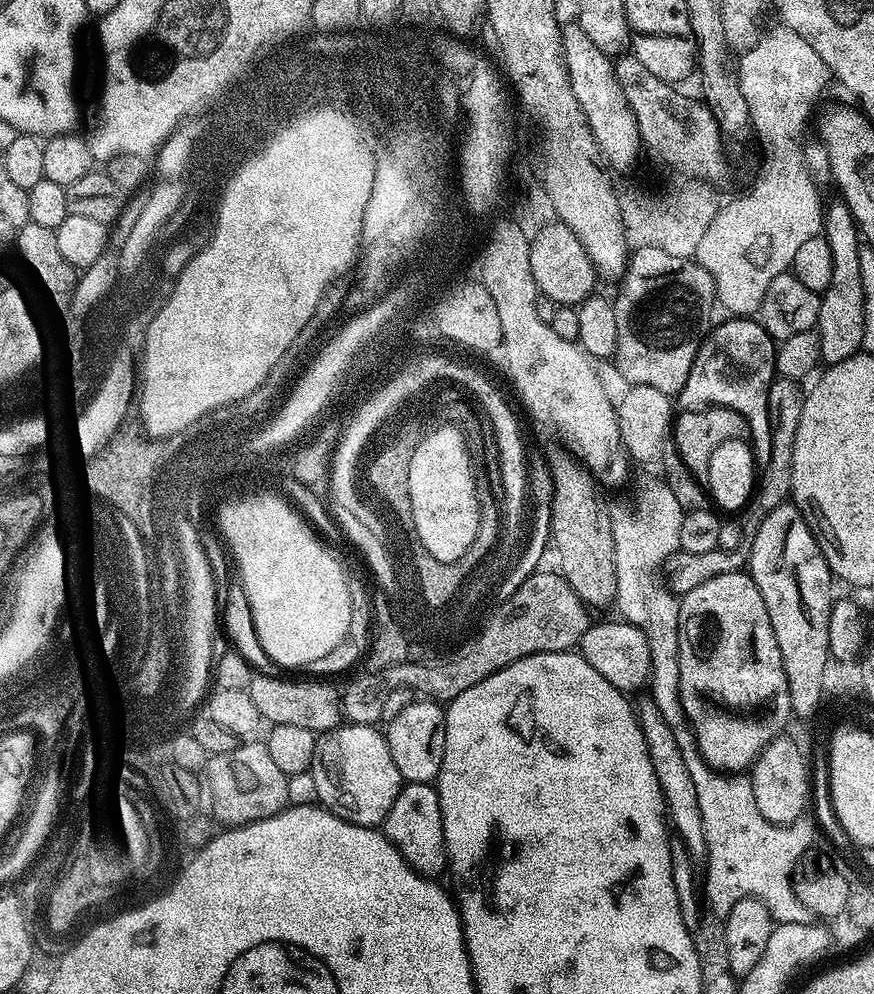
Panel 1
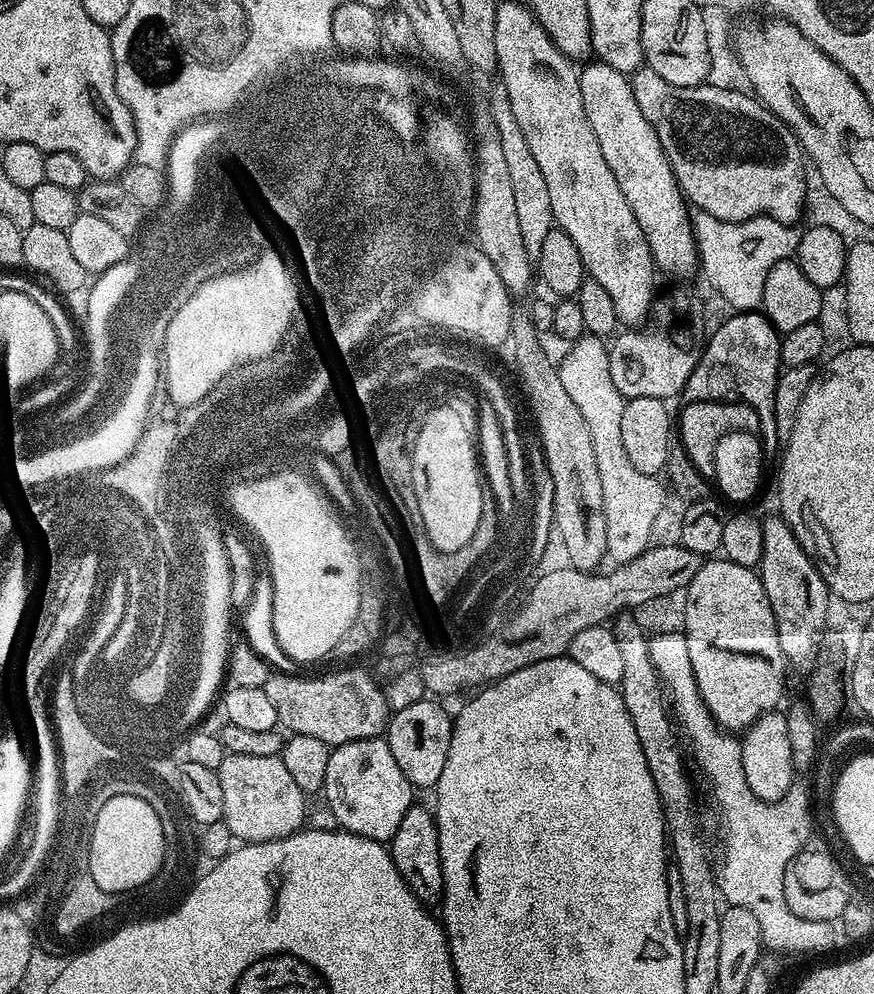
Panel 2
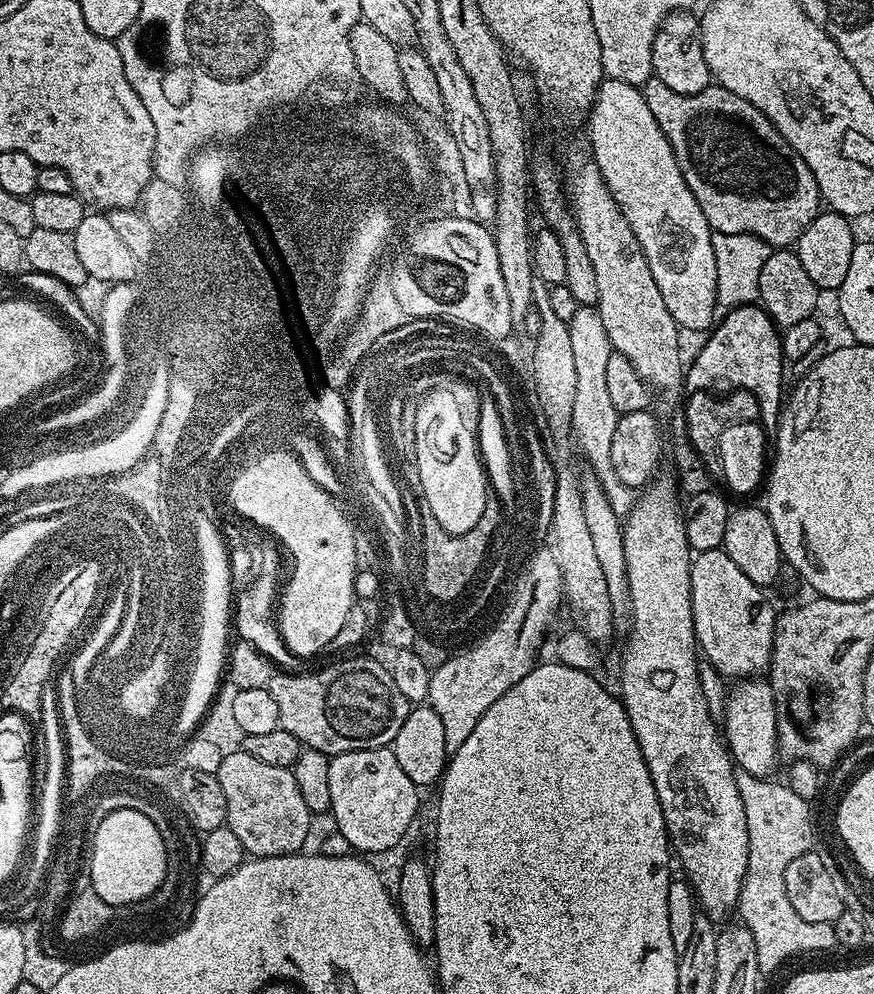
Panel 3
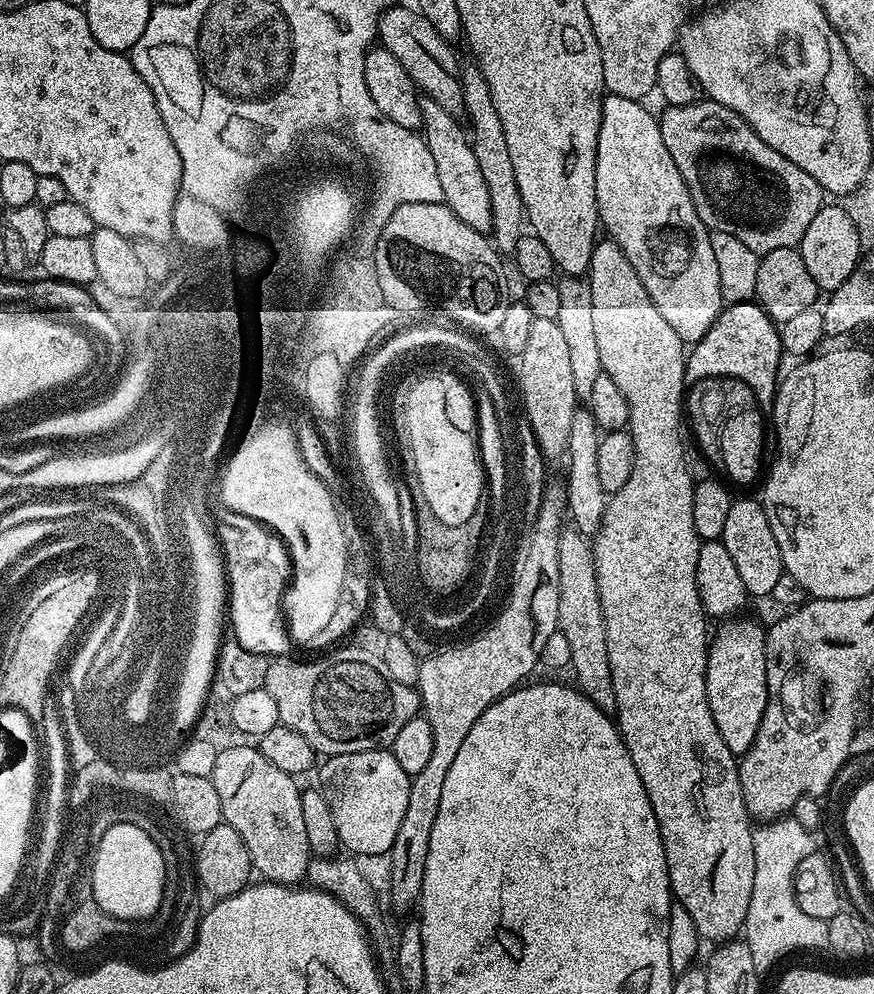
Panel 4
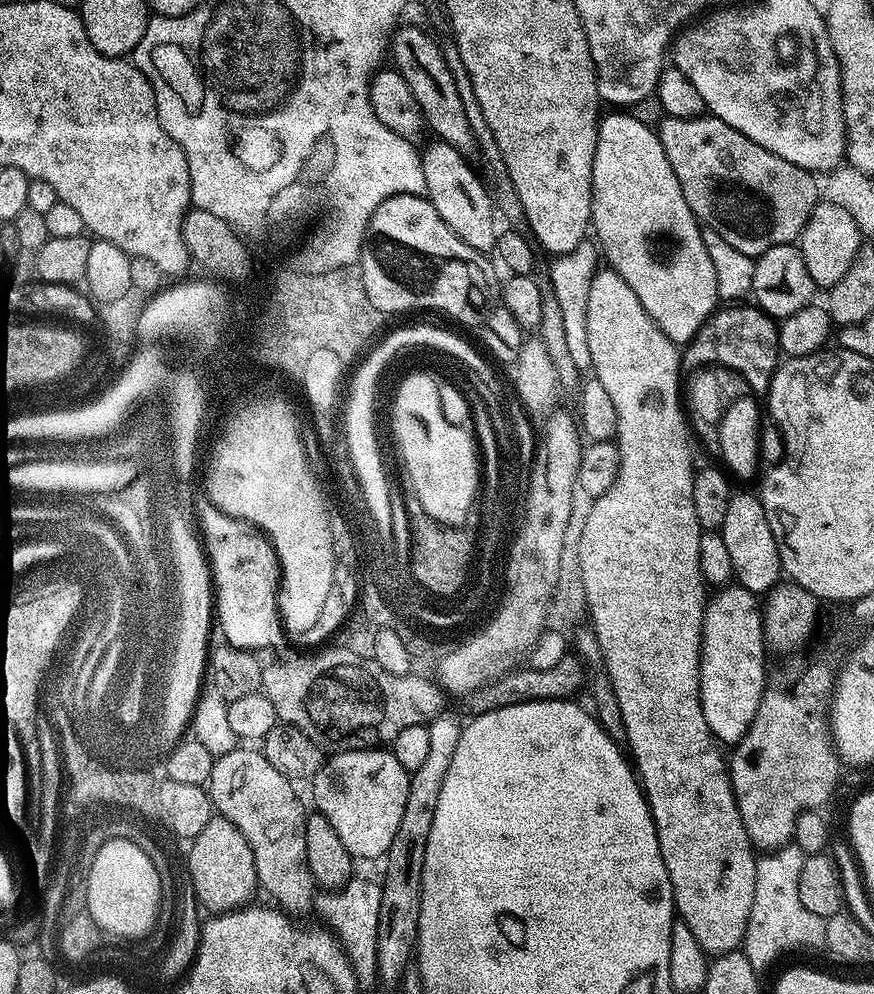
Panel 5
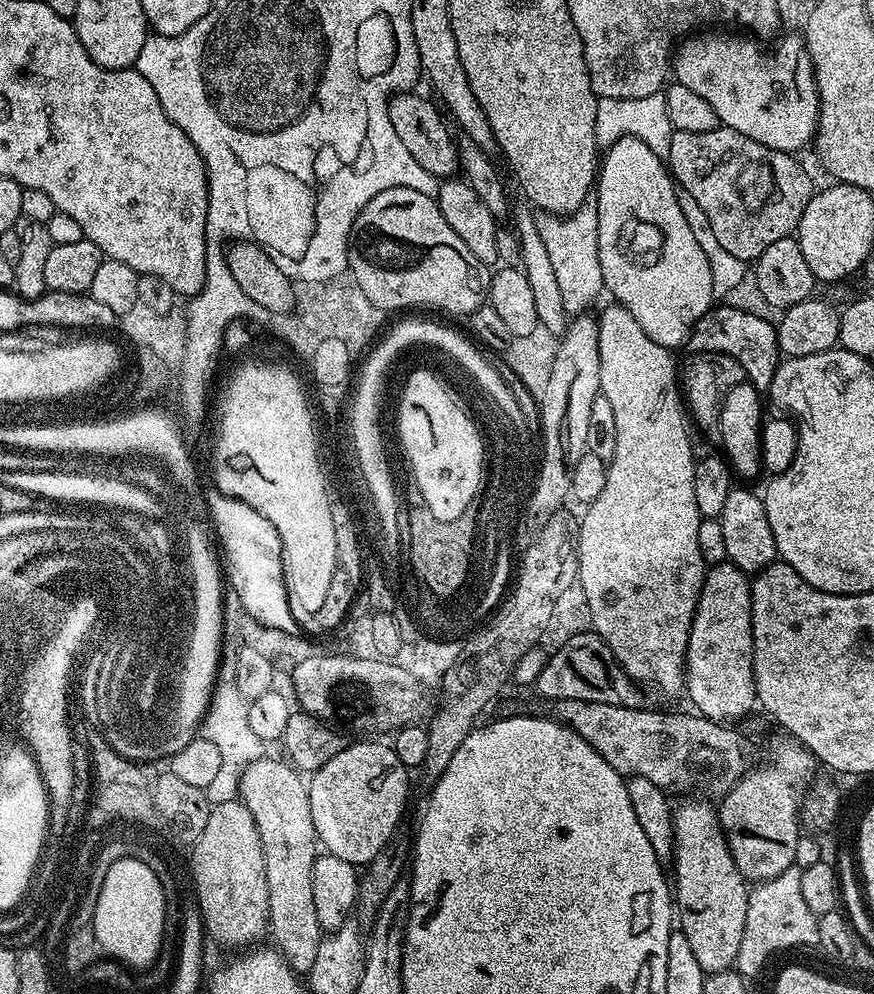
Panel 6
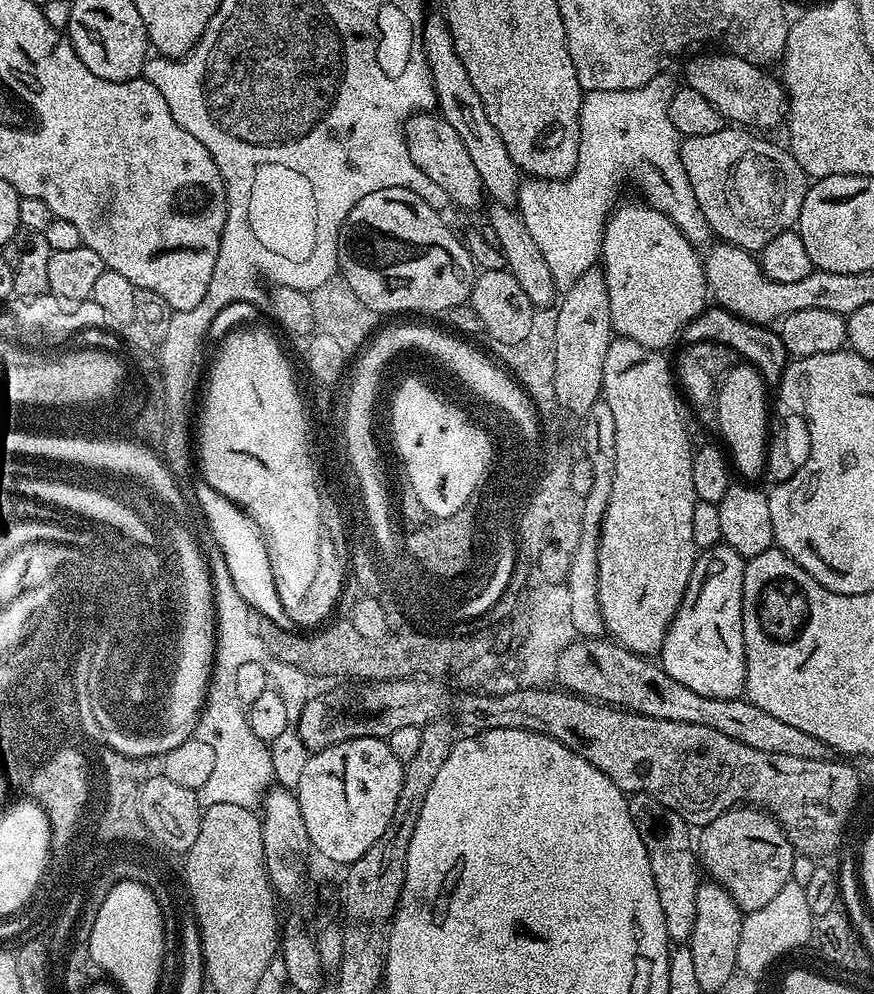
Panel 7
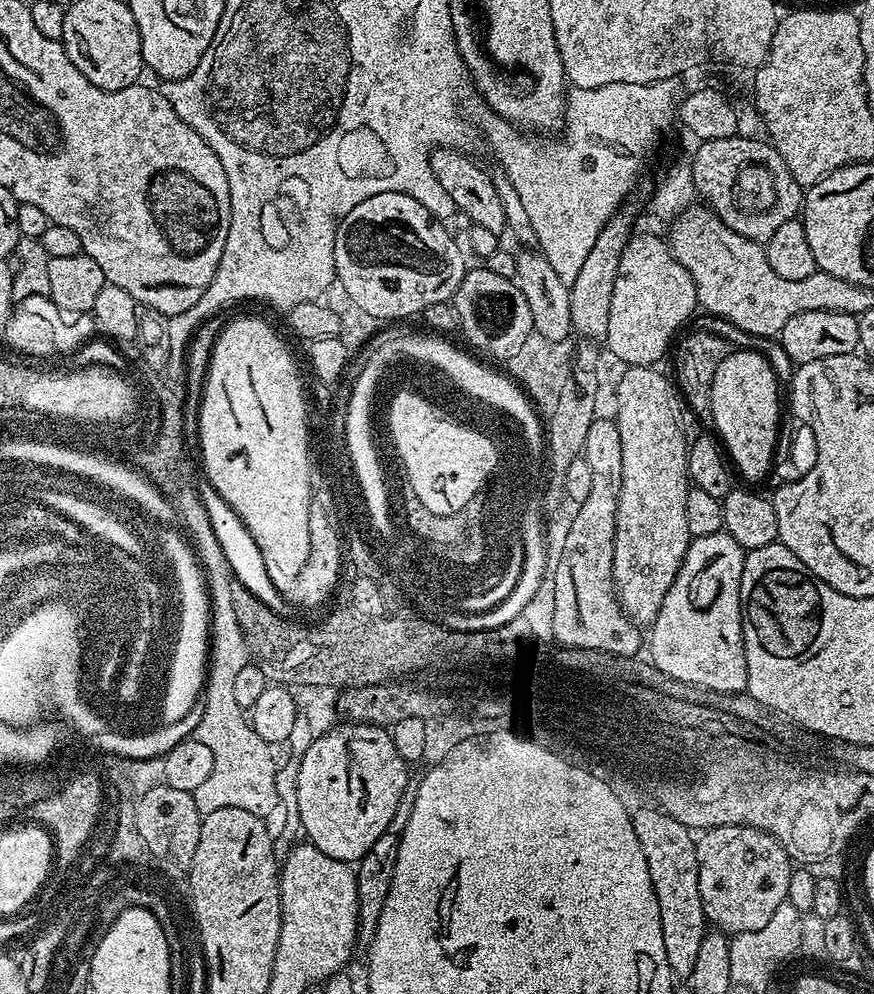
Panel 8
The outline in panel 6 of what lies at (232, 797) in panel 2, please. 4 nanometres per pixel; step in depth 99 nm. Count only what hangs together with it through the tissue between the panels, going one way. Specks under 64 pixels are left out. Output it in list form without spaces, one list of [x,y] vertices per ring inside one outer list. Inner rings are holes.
[[[283,759],[256,760],[240,778],[239,799],[250,810],[262,838],[262,854],[266,862],[266,890],[268,891],[268,926],[271,943],[282,953],[284,960],[295,971],[309,972],[318,955],[322,929],[314,911],[313,875],[318,855],[318,841],[314,818],[310,818],[310,794],[305,777]]]

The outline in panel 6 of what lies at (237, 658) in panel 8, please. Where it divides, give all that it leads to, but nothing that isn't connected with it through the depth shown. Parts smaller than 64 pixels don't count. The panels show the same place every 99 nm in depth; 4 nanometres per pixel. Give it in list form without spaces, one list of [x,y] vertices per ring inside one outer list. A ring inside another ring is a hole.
[[[228,658],[219,665],[211,700],[202,719],[202,736],[214,742],[221,755],[218,774],[215,775],[214,782],[211,782],[206,789],[208,801],[212,804],[237,799],[241,776],[254,761],[265,759],[266,756],[265,740],[258,738],[258,734],[254,734],[254,729],[250,727],[249,701],[244,700],[242,694],[238,694],[238,682],[234,682],[235,664],[233,659]]]

